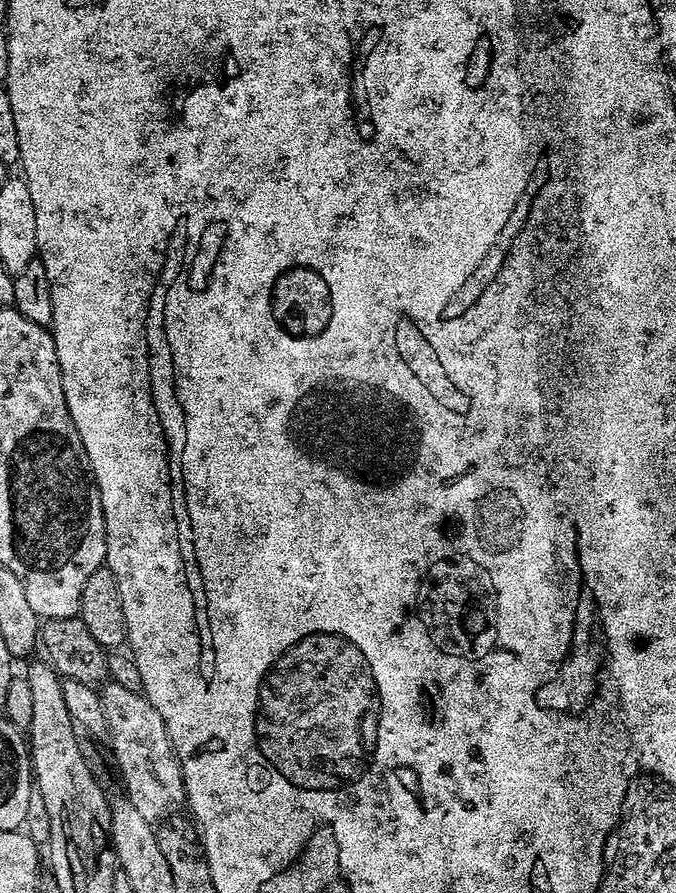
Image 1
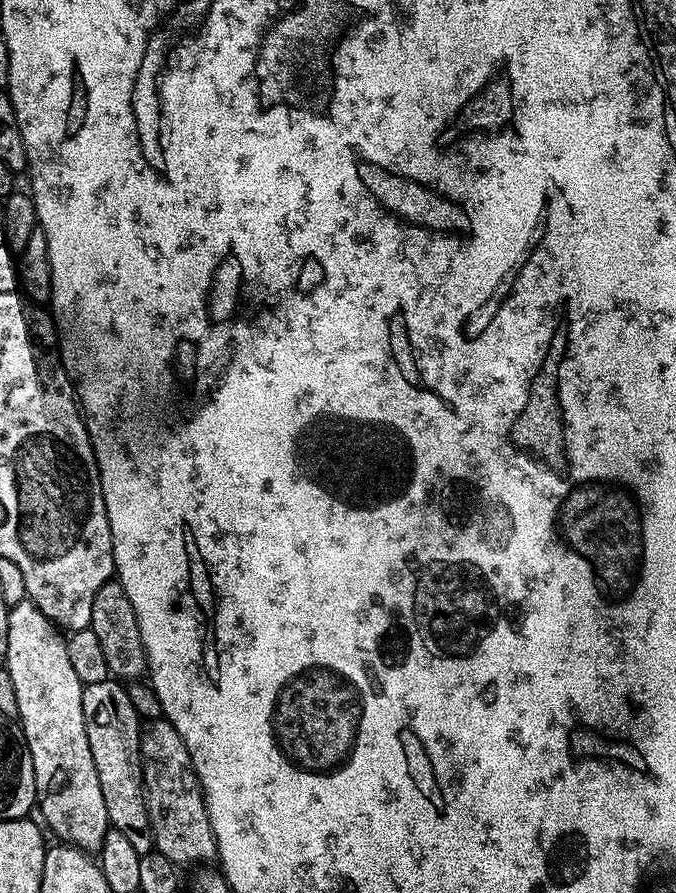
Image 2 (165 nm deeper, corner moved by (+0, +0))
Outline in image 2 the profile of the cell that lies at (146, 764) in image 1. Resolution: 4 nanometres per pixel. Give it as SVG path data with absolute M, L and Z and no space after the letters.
M153 720L140 737L140 756L144 760L144 795L148 797L155 851L161 852L177 866L211 865L217 859L216 839L204 805L204 791L200 789L200 779L192 769L186 742L182 742L178 730L174 730L167 720Z

